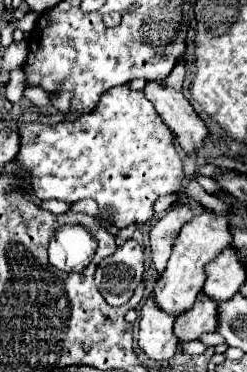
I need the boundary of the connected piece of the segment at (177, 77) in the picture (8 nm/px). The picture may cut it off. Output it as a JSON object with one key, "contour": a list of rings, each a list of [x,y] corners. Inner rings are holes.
{"contour":[[[177,62],[175,68],[171,70],[171,74],[165,80],[147,82],[145,88],[143,88],[143,94],[145,94],[145,98],[149,98],[155,104],[155,110],[165,120],[165,124],[173,130],[181,148],[191,154],[191,152],[195,152],[203,146],[203,140],[207,138],[207,128],[205,128],[203,120],[195,114],[189,100],[183,96],[183,78],[185,78],[185,66],[183,66],[183,62]]]}

